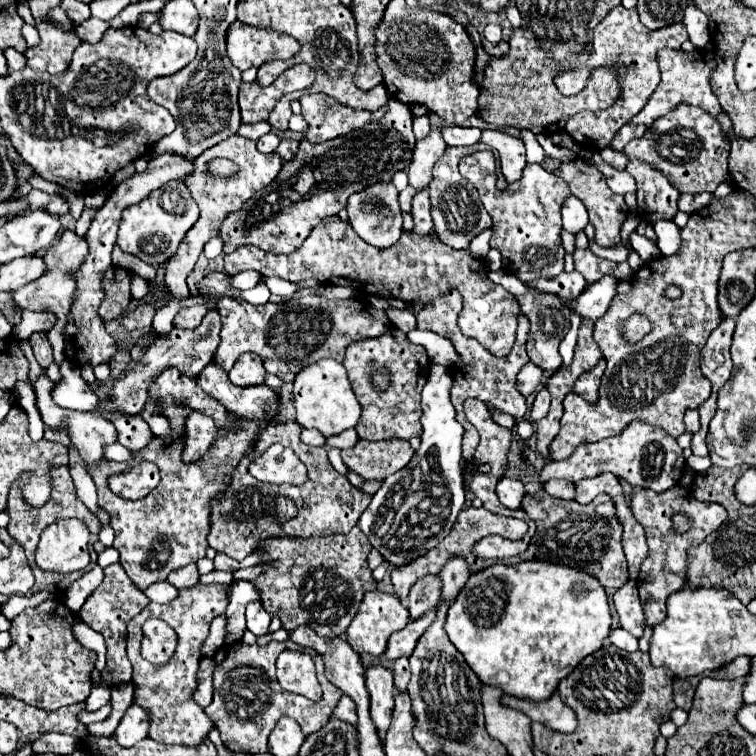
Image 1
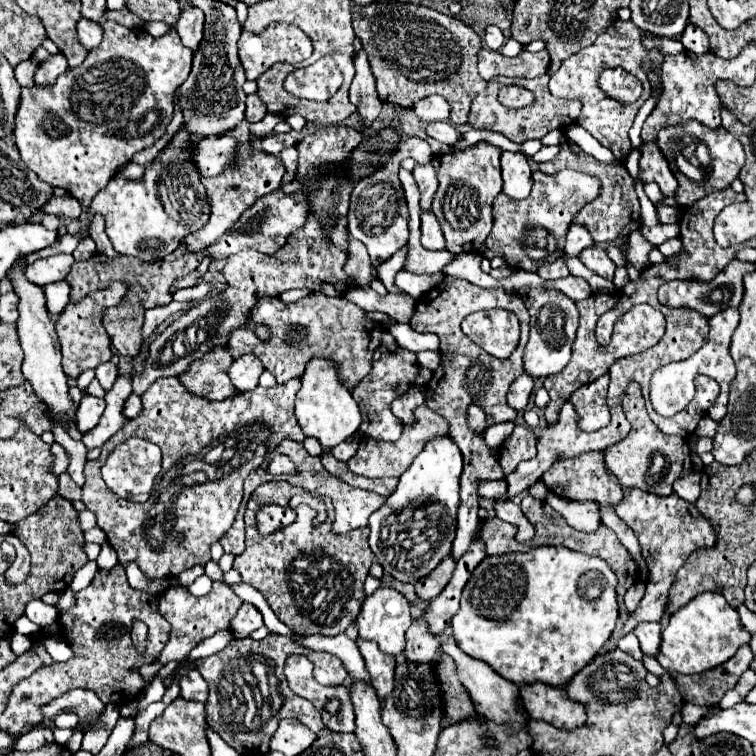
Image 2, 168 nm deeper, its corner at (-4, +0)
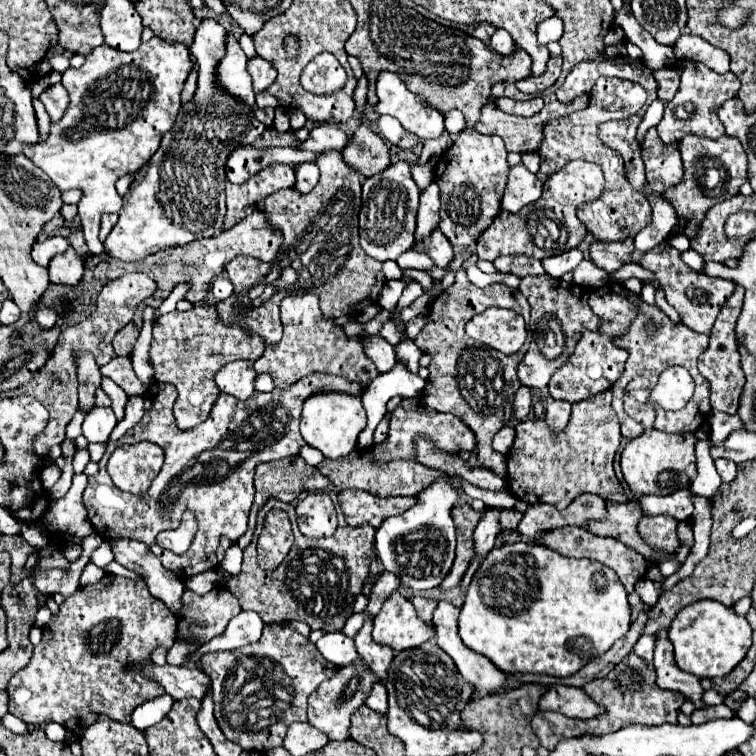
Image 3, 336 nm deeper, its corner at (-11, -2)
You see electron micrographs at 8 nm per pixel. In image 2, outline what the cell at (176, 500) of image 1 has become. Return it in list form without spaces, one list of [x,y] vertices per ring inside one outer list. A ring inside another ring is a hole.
[[[178,377],[156,379],[148,387],[148,391],[142,395],[144,411],[136,419],[130,419],[120,433],[116,433],[116,439],[120,443],[124,443],[130,437],[140,437],[140,439],[156,443],[162,449],[162,471],[160,471],[160,475],[158,475],[158,479],[154,483],[150,499],[146,503],[132,503],[132,501],[126,501],[126,499],[120,499],[120,497],[112,495],[112,491],[106,487],[106,483],[104,483],[104,479],[100,475],[100,467],[104,465],[104,461],[110,455],[106,449],[102,451],[102,455],[98,459],[86,461],[86,467],[84,467],[86,483],[82,487],[82,501],[90,511],[94,511],[98,515],[98,527],[102,527],[106,531],[108,543],[118,553],[118,561],[122,565],[136,563],[146,577],[168,577],[168,579],[176,577],[184,569],[190,569],[192,565],[206,565],[210,561],[210,545],[214,541],[218,541],[230,529],[230,525],[234,523],[236,511],[238,511],[238,507],[242,503],[244,477],[252,469],[262,465],[262,461],[278,447],[278,443],[284,437],[304,441],[304,433],[298,429],[296,415],[294,415],[294,409],[292,409],[292,403],[296,399],[298,389],[300,389],[300,379],[290,379],[288,383],[276,385],[272,389],[256,387],[252,391],[240,393],[240,395],[230,397],[230,399],[210,401],[210,399],[200,399],[198,395],[192,395],[178,381]],[[222,435],[236,439],[234,457],[228,461],[228,465],[224,465],[224,461],[220,461],[218,469],[216,469],[218,475],[208,475],[208,479],[204,483],[178,481],[182,475],[186,475],[186,473],[190,473],[194,469],[194,467],[178,467],[178,465],[182,465],[184,459],[198,461],[214,443],[220,441]],[[180,533],[182,533],[182,541],[178,545],[176,539],[178,539]]]

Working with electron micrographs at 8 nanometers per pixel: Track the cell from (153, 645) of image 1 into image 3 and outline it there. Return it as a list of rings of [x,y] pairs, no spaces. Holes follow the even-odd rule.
[[[105,575],[99,583],[81,587],[81,589],[77,589],[71,597],[67,597],[67,599],[59,605],[59,613],[57,613],[55,617],[51,617],[51,621],[49,621],[41,631],[43,631],[43,639],[41,639],[41,643],[35,647],[31,661],[27,663],[27,667],[23,667],[19,673],[15,673],[15,675],[11,677],[11,681],[9,681],[9,685],[7,685],[9,711],[11,711],[15,717],[23,719],[29,727],[33,727],[33,725],[39,727],[39,725],[45,725],[47,721],[55,721],[55,723],[63,725],[67,731],[71,731],[75,737],[81,739],[83,733],[85,733],[85,729],[87,729],[89,725],[93,725],[99,715],[105,715],[105,717],[115,719],[115,721],[119,721],[119,723],[131,723],[131,713],[133,713],[135,707],[139,707],[141,703],[151,701],[151,699],[155,699],[155,697],[159,697],[159,695],[163,695],[163,687],[157,685],[155,681],[149,681],[149,679],[145,679],[143,675],[137,675],[137,673],[125,673],[125,671],[123,671],[123,667],[127,665],[127,661],[145,661],[145,659],[151,657],[151,651],[153,651],[157,645],[171,647],[173,641],[175,641],[177,619],[169,613],[169,609],[163,605],[163,601],[155,599],[155,597],[149,593],[149,589],[145,587],[145,583],[133,581],[133,579],[127,579],[127,577],[117,577],[117,575]]]

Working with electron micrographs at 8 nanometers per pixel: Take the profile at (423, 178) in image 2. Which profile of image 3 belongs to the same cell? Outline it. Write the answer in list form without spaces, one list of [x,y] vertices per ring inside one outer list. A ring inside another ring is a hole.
[[[433,181],[423,193],[421,193],[421,205],[417,213],[417,231],[415,241],[427,241],[427,237],[437,229],[439,225],[439,187]]]

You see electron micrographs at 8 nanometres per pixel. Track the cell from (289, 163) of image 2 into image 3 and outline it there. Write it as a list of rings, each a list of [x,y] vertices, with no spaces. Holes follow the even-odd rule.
[[[315,163],[299,165],[299,167],[295,167],[295,173],[297,173],[295,189],[299,193],[309,193],[317,185],[317,181],[319,181],[319,169],[317,169]]]

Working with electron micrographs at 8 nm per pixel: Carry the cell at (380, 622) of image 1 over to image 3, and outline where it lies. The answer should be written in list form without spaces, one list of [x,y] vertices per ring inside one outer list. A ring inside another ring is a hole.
[[[399,591],[385,601],[373,623],[373,639],[389,645],[393,651],[417,647],[435,635],[435,629],[417,617],[411,601]]]

